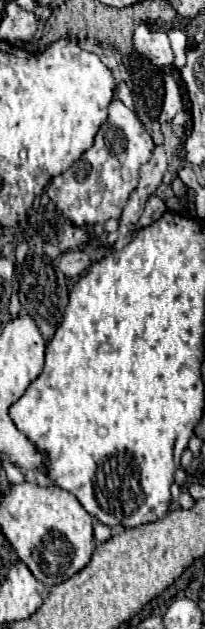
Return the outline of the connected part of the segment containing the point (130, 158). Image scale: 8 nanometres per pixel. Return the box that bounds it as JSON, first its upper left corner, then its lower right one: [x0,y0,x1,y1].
[46,98,152,228]

